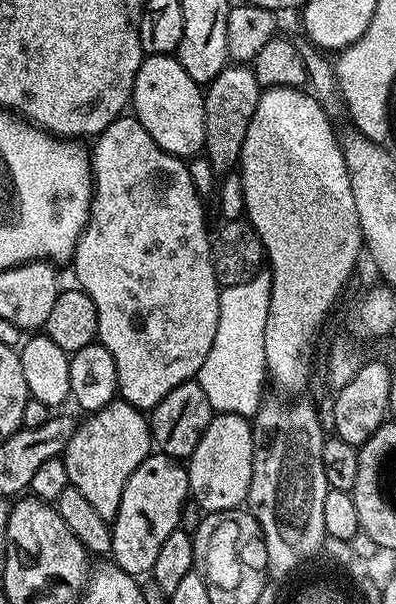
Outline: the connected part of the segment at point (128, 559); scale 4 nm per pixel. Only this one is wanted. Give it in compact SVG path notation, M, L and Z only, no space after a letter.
M151 453L136 473L128 477L128 485L124 485L124 497L120 497L120 509L112 521L110 555L113 566L135 577L149 576L156 565L160 545L164 545L183 522L189 495L189 470L177 458Z

